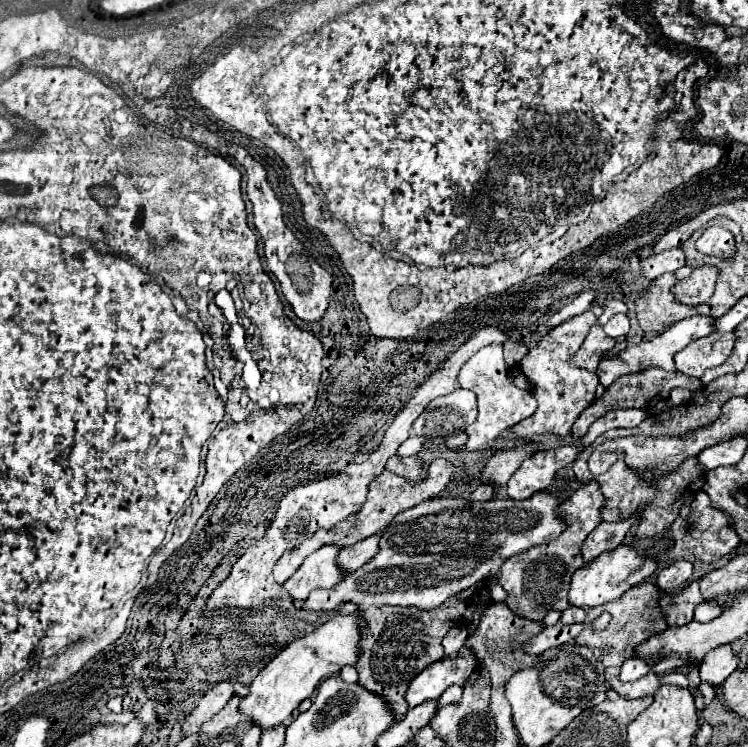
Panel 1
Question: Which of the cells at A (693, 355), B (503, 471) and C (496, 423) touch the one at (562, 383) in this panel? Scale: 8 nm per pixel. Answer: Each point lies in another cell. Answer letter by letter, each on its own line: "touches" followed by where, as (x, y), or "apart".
A: apart
B: touches (524, 440)
C: touches (525, 418)

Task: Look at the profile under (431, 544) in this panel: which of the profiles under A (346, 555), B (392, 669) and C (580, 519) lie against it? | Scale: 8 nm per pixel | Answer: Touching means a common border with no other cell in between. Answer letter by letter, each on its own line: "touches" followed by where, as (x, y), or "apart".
A: touches (370, 559)
B: touches (417, 606)
C: touches (542, 543)

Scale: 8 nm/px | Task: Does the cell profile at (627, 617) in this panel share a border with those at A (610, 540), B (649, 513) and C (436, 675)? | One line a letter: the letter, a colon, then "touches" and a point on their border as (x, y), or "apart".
A: apart
B: apart
C: apart

